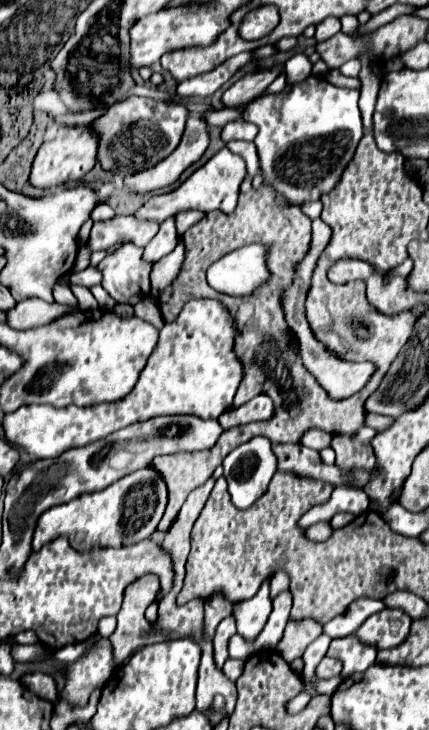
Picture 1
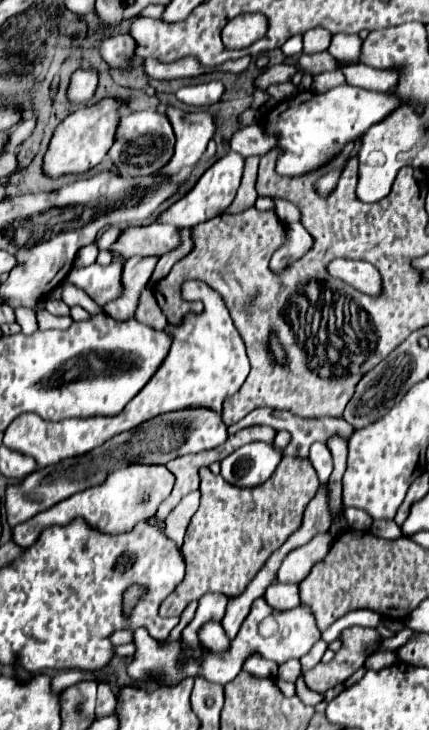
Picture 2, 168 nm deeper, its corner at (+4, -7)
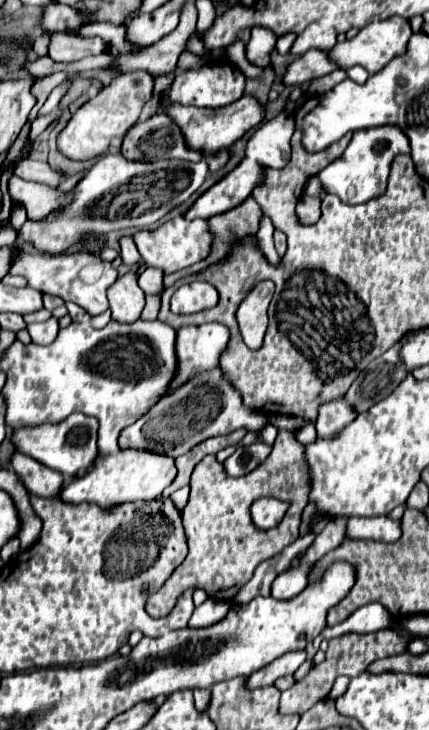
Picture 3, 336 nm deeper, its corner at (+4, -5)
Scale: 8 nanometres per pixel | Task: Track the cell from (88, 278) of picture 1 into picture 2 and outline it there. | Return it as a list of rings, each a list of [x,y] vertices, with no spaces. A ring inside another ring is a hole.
[[[64,283],[62,287],[64,287],[62,301],[64,301],[68,307],[78,305],[78,307],[86,309],[90,315],[100,315],[100,313],[104,313],[104,309],[102,309],[98,303],[94,303],[94,301],[92,301],[88,295],[84,295],[84,291],[80,291],[78,287],[68,285],[68,283]]]

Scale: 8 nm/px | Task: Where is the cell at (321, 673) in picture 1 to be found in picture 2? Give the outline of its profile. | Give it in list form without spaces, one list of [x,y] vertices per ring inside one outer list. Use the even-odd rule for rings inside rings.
[[[350,627],[342,631],[340,635],[342,647],[334,655],[330,663],[320,663],[314,669],[304,673],[304,681],[308,689],[324,693],[340,683],[344,683],[354,671],[358,671],[368,655],[372,655],[378,647],[382,637],[376,629],[364,629],[364,627]]]

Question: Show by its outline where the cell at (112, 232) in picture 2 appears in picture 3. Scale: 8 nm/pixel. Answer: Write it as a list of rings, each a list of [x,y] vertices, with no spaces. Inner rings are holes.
[[[124,235],[124,237],[120,239],[120,255],[122,255],[122,261],[124,261],[128,267],[134,267],[134,265],[136,265],[136,261],[140,259],[140,253],[138,253],[132,237]]]

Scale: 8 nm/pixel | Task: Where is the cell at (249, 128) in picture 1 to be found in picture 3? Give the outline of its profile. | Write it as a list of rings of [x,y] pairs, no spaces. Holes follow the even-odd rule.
[[[282,111],[270,121],[260,123],[246,143],[246,157],[258,161],[260,165],[280,169],[288,161],[290,137],[294,133],[292,115]]]

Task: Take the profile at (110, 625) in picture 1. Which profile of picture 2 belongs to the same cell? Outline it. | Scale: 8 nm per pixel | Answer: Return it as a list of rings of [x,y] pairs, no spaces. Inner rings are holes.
[[[120,630],[115,631],[111,636],[110,640],[113,645],[122,645],[134,641],[134,632],[131,630]]]

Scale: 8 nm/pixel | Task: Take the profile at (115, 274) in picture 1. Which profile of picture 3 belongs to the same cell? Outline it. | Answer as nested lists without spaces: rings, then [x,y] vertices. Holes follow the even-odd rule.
[[[16,249],[14,253],[16,253],[16,257],[10,265],[10,273],[26,277],[30,287],[34,287],[42,293],[58,295],[64,301],[74,301],[76,305],[80,305],[82,309],[86,309],[92,315],[98,315],[108,309],[106,291],[116,281],[118,273],[110,263],[102,261],[98,255],[94,255],[94,253],[62,253],[56,257],[48,257],[48,255],[40,255],[40,253],[28,253],[24,249]]]

